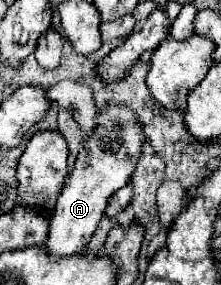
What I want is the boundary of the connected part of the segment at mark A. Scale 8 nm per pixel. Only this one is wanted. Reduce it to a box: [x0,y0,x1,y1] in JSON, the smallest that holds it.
[46,106,144,260]

